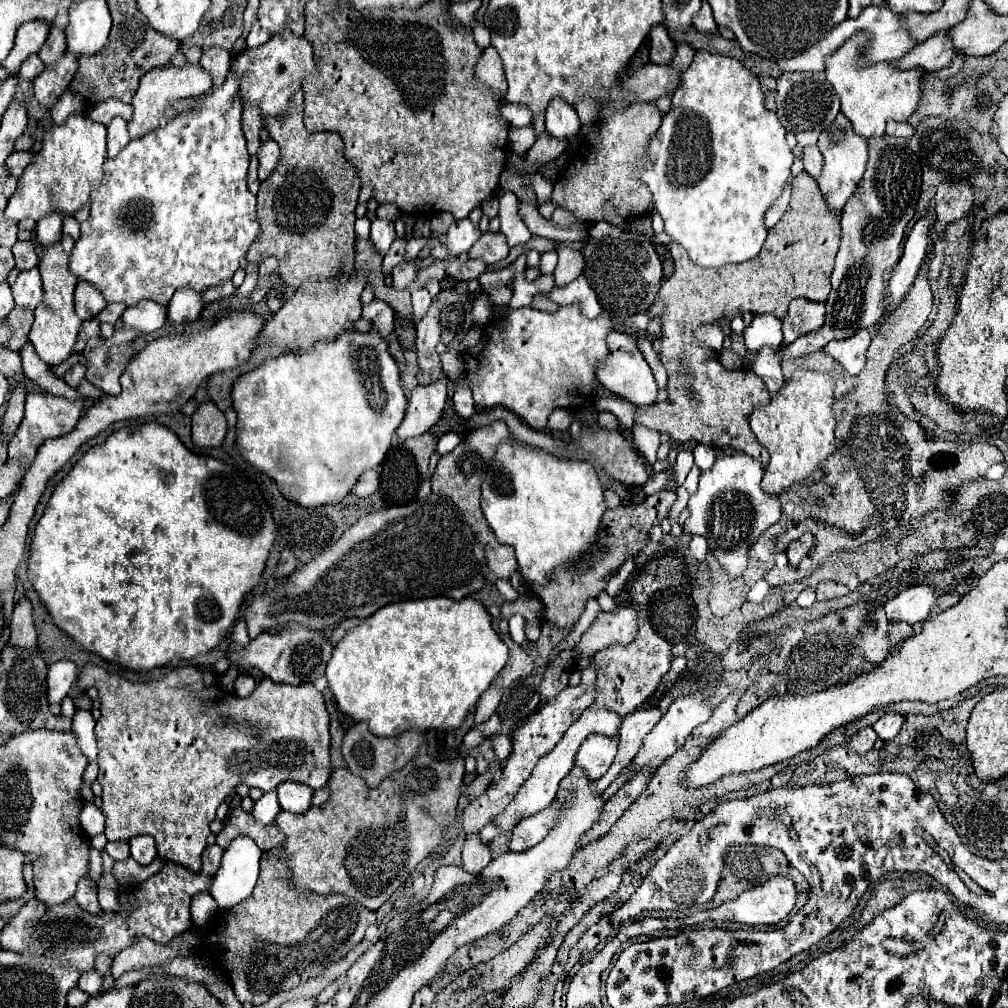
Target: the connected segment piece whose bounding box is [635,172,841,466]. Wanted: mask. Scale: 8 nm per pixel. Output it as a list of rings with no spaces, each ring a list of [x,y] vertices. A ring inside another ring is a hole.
[[[801,172],[793,180],[791,204],[789,204],[787,212],[783,214],[783,218],[773,228],[769,228],[767,240],[765,240],[761,252],[753,260],[747,260],[741,264],[727,264],[721,268],[701,268],[689,260],[683,246],[679,246],[677,242],[671,242],[669,252],[675,260],[675,272],[671,274],[671,278],[661,282],[659,296],[657,296],[657,300],[663,300],[663,304],[665,304],[665,310],[661,314],[663,334],[661,334],[659,358],[669,376],[669,382],[667,382],[669,396],[665,402],[657,402],[657,404],[641,408],[639,414],[635,416],[635,422],[643,424],[651,430],[657,430],[661,434],[667,432],[679,444],[695,442],[695,444],[705,444],[705,446],[713,446],[713,448],[729,446],[729,448],[741,450],[749,456],[755,456],[757,460],[763,462],[763,466],[767,466],[769,452],[757,442],[755,434],[749,428],[749,414],[759,404],[767,404],[771,400],[763,380],[747,368],[741,368],[741,370],[723,368],[717,358],[717,350],[701,346],[695,338],[695,330],[705,324],[717,324],[719,320],[731,320],[731,316],[745,314],[745,312],[773,314],[777,318],[783,318],[789,302],[799,296],[803,296],[807,300],[815,300],[815,302],[825,300],[831,290],[831,272],[833,272],[833,262],[835,262],[839,244],[841,244],[839,216],[829,210],[825,198],[817,186],[817,180],[813,176],[809,176],[807,172]]]

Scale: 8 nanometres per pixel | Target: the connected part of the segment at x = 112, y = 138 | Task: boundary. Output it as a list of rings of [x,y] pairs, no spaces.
[[[113,118],[107,124],[107,158],[115,158],[129,142],[127,122],[123,118]]]

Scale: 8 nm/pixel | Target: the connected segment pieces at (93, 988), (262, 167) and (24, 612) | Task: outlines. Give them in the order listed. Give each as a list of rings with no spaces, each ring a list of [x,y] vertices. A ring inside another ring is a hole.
[[[95,970],[83,972],[81,978],[79,978],[79,982],[77,982],[77,986],[79,986],[83,992],[87,992],[89,996],[97,996],[97,994],[101,992],[101,984],[103,984],[103,978],[101,978],[101,974],[97,974]]]
[[[267,140],[259,148],[259,180],[265,180],[279,162],[279,146],[275,140]]]
[[[23,596],[15,604],[9,644],[19,646],[19,648],[35,648],[37,646],[37,628],[33,622],[33,604],[27,596]]]

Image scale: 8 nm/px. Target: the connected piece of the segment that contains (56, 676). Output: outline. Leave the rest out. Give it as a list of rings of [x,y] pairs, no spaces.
[[[59,660],[49,666],[49,676],[47,676],[47,696],[49,702],[61,702],[67,692],[71,690],[73,682],[77,678],[77,666],[71,660]]]

